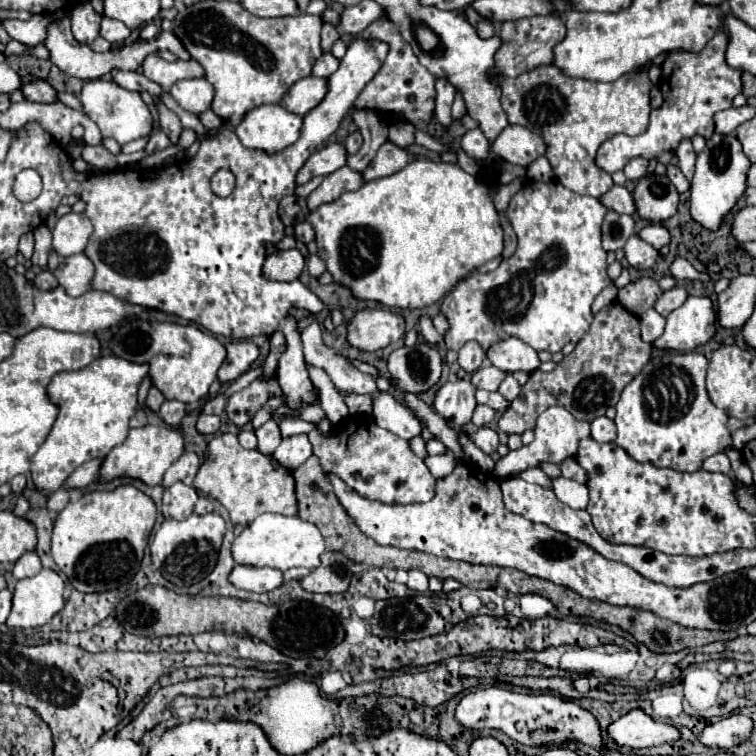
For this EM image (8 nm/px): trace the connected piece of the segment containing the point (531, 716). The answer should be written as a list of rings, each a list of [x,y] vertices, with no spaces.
[[[498,685],[475,689],[466,693],[456,707],[456,719],[474,731],[500,729],[508,737],[524,745],[564,745],[568,741],[580,741],[594,749],[602,749],[600,727],[590,711],[582,709],[574,701],[564,701],[546,693],[514,693]]]

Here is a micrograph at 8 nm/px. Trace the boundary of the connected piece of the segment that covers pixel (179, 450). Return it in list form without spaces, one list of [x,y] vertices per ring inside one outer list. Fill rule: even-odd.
[[[146,425],[140,429],[130,429],[126,441],[114,447],[100,469],[100,479],[110,481],[114,477],[134,477],[144,481],[146,485],[160,485],[166,469],[184,453],[184,437],[176,429],[166,429],[162,425]]]

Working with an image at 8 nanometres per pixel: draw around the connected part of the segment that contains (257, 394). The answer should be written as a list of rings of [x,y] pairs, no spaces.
[[[276,373],[270,379],[258,377],[246,389],[234,393],[228,399],[228,405],[226,405],[228,419],[234,425],[244,427],[246,423],[252,421],[252,417],[256,415],[256,411],[268,403],[270,397],[282,397],[280,383],[276,383]]]

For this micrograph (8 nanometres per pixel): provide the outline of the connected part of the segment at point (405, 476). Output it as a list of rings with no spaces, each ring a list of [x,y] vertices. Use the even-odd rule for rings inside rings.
[[[348,417],[334,427],[332,437],[324,437],[318,429],[308,433],[308,437],[314,455],[320,457],[322,469],[338,475],[348,487],[368,499],[378,499],[382,503],[414,503],[430,501],[434,497],[436,479],[424,461],[412,453],[408,441],[378,427],[372,419]]]

